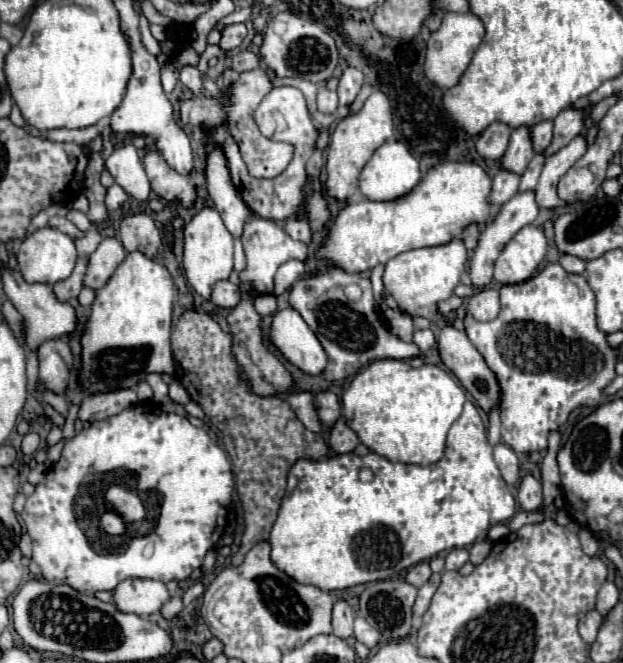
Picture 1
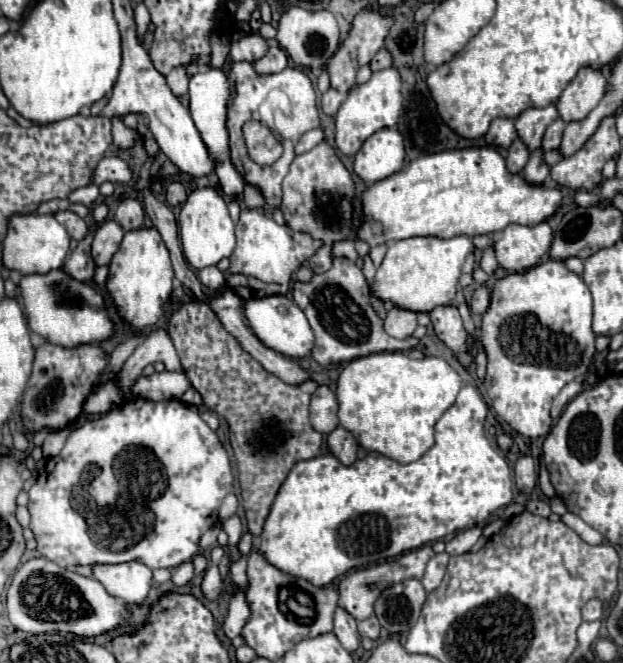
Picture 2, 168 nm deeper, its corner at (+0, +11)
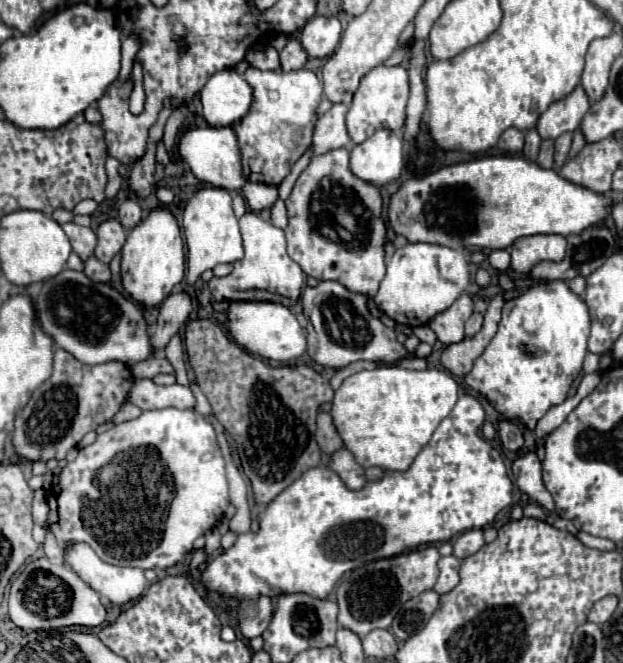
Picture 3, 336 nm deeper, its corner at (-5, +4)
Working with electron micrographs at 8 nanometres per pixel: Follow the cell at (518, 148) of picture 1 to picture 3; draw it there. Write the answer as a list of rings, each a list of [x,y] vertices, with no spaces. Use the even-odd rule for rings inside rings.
[[[575,87],[571,95],[567,95],[561,101],[555,101],[537,119],[535,129],[539,131],[541,139],[557,139],[567,131],[575,131],[587,111],[589,111],[589,99],[581,87]]]

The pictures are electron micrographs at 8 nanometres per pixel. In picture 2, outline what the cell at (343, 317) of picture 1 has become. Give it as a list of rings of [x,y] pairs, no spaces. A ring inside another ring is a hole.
[[[334,258],[334,264],[328,272],[316,274],[312,282],[294,284],[294,298],[308,298],[308,306],[304,308],[306,318],[314,330],[314,348],[312,358],[328,366],[332,362],[354,360],[360,356],[368,356],[374,352],[396,352],[396,350],[412,350],[418,340],[408,336],[404,340],[396,340],[388,336],[382,328],[382,318],[374,312],[368,294],[368,282],[362,274],[362,268],[348,258]]]

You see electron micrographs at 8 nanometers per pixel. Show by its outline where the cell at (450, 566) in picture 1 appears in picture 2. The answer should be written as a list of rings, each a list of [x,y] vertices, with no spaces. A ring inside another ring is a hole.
[[[472,526],[472,528],[466,528],[466,530],[458,532],[454,538],[450,538],[450,540],[446,542],[446,552],[448,552],[450,556],[468,552],[468,550],[476,544],[476,540],[480,538],[480,534],[482,534],[482,528],[480,528],[480,526]]]

